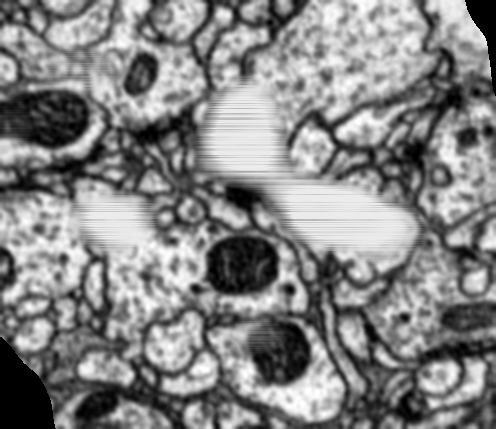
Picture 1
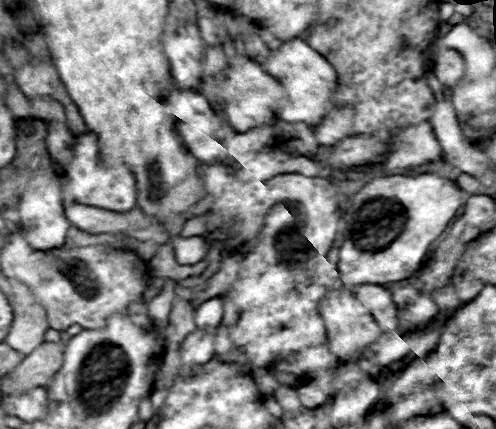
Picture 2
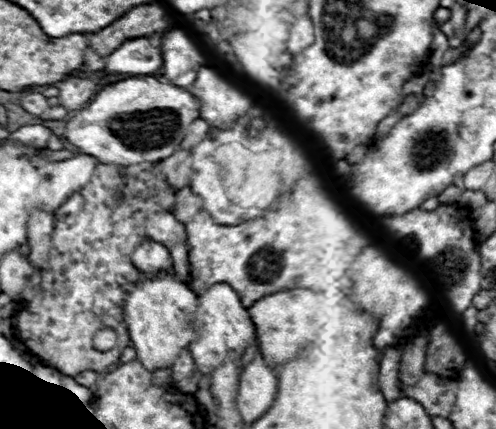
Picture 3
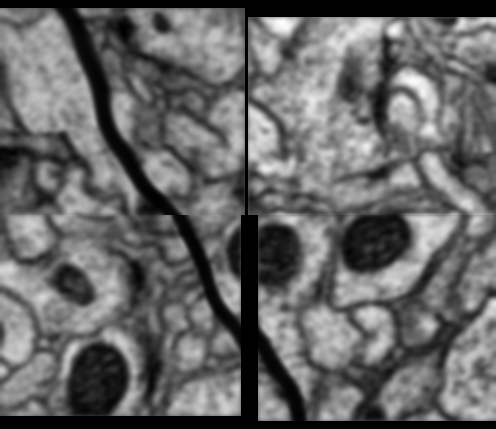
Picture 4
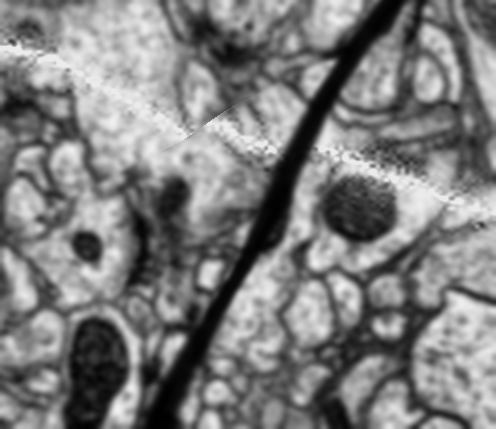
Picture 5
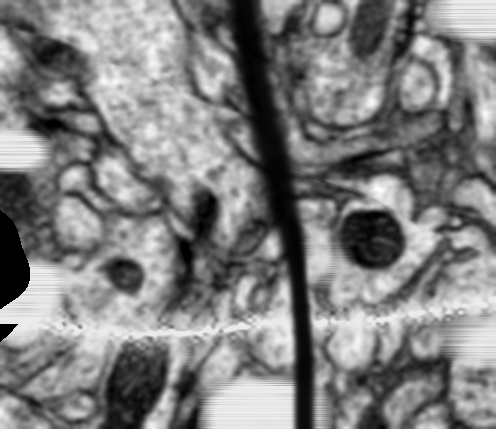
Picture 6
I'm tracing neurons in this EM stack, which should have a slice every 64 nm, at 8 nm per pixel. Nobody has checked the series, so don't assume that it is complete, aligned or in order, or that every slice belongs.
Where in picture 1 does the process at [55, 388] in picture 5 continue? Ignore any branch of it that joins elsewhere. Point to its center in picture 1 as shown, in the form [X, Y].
[1, 69]

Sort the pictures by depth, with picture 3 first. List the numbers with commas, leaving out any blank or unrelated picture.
3, 2, 4, 1, 6, 5

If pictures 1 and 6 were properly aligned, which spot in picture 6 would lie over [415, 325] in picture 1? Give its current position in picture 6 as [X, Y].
[350, 88]

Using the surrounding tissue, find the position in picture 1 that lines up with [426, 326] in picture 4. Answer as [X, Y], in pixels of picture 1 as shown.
[208, 422]

